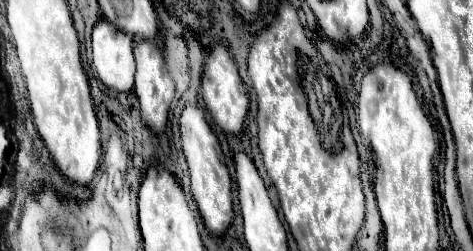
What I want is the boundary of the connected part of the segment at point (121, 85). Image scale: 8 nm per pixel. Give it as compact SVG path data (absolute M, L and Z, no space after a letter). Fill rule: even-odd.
M101 19L93 29L93 67L109 89L129 93L135 77L133 37Z

